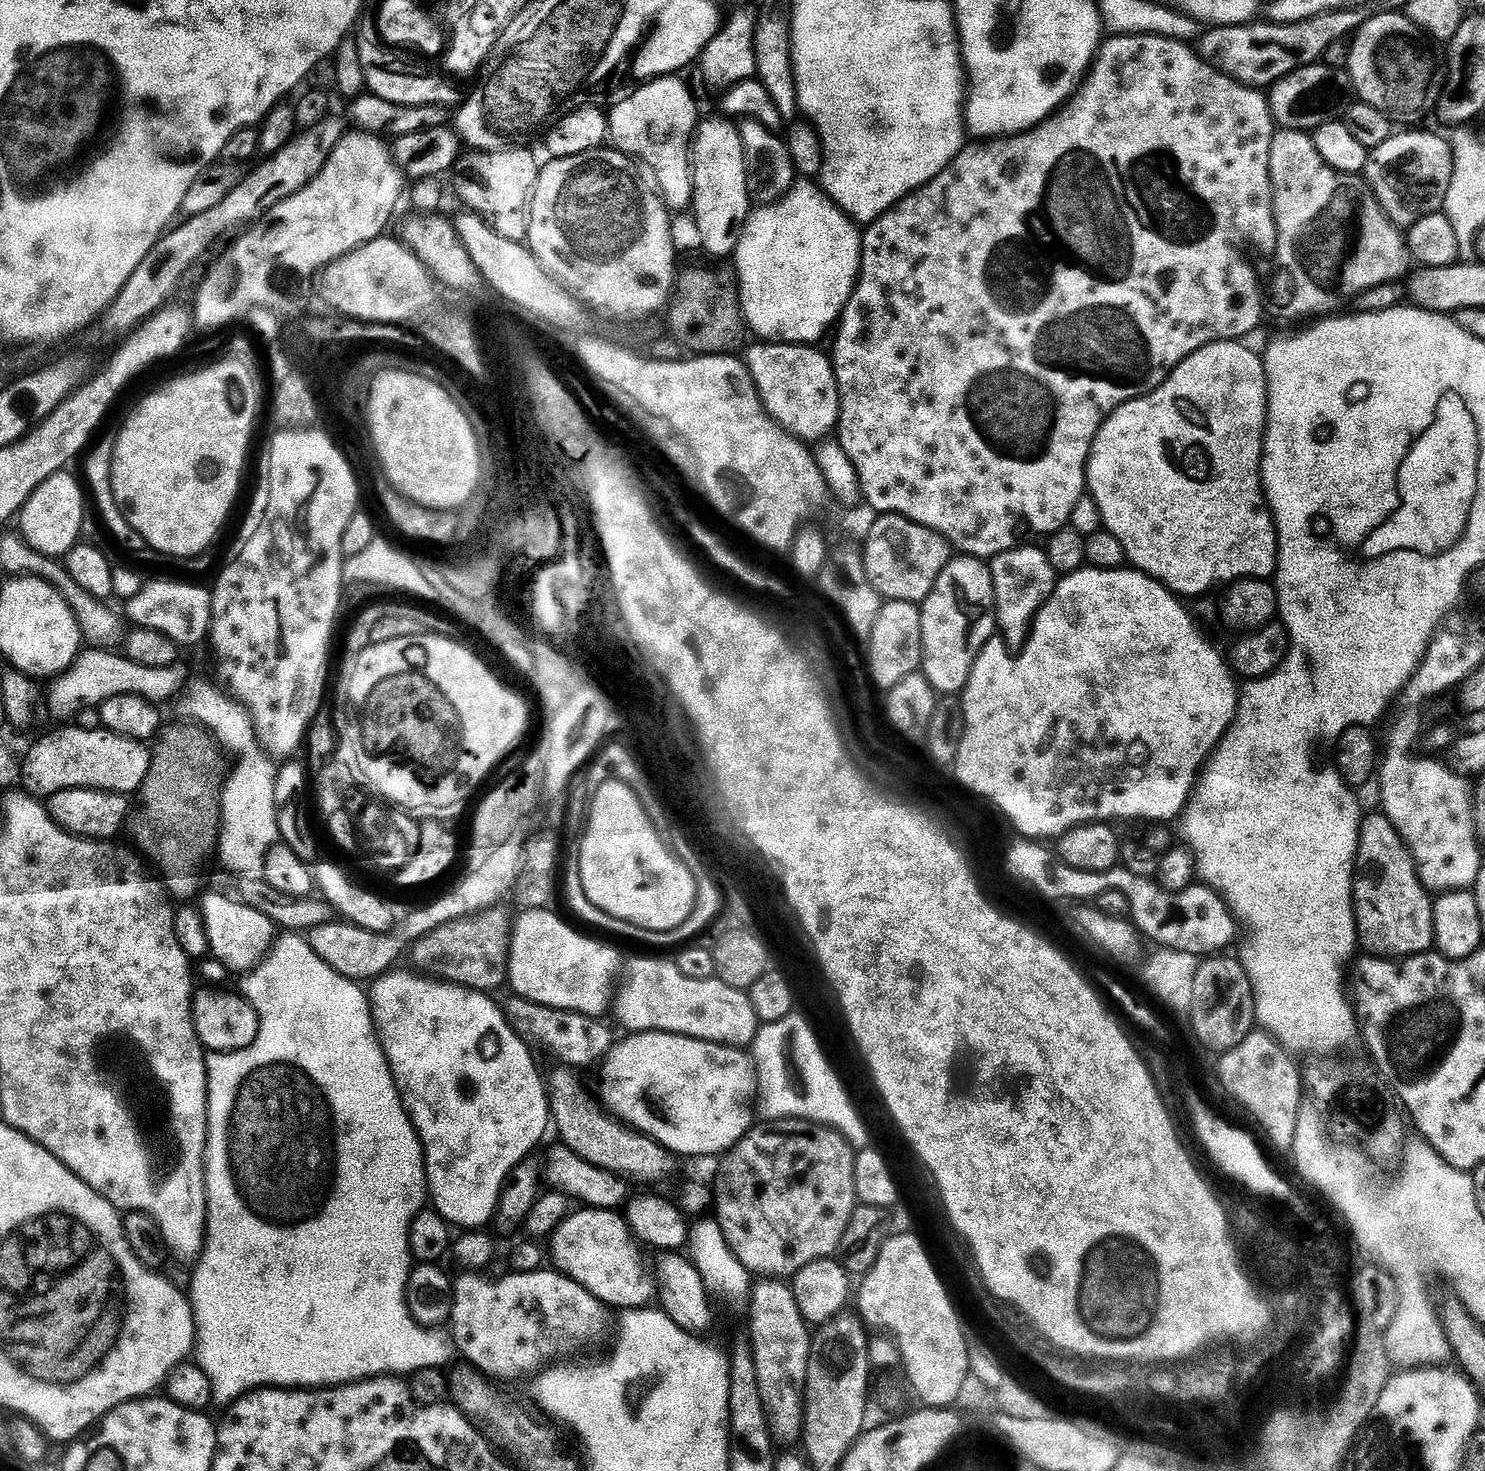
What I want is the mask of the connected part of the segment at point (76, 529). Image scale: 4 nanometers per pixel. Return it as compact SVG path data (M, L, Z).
M63 470L46 478L30 494L28 501L18 513L19 535L23 536L25 544L29 544L34 551L41 552L43 556L62 558L81 539L86 492L81 481L76 481L69 472Z

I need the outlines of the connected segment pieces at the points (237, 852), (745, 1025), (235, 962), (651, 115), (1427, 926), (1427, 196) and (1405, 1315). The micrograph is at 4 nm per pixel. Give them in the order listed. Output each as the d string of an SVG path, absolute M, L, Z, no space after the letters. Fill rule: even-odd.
M248 752L244 760L234 760L234 767L224 781L224 792L220 796L220 847L218 860L224 864L244 864L245 873L252 874L258 866L263 865L268 847L280 840L278 830L278 814L274 802L274 786L276 785L277 765L269 753L256 756L256 752Z
M644 956L629 966L628 981L622 984L614 996L614 1012L616 1008L617 1018L628 1027L629 1033L669 1032L741 1050L747 1049L756 1039L758 1021L747 991L726 986L726 982L722 982L719 978L697 982L695 978L686 978L671 959L655 960L652 956Z
M210 892L203 897L205 900L204 904L202 903L202 911L211 955L221 960L229 973L247 974L271 953L272 945L278 936L278 929L270 918L266 918L266 914L254 910L239 899L231 900L220 892Z
M679 75L658 76L636 86L607 113L608 135L619 152L647 166L673 213L692 206L692 138L698 123L696 100Z
M1383 814L1365 815L1360 822L1356 874L1352 878L1352 909L1356 911L1359 947L1381 958L1407 958L1429 951L1434 944L1433 903L1398 830Z
M1397 131L1390 138L1386 138L1382 146L1369 151L1362 176L1371 186L1372 193L1378 198L1382 210L1385 212L1386 206L1392 206L1389 217L1396 225L1400 221L1400 212L1406 222L1413 224L1420 218L1426 218L1426 214L1441 211L1446 194L1450 190L1453 174L1452 146L1445 137L1443 140L1432 132ZM1404 180L1406 180L1406 188L1404 188Z
M1408 1276L1405 1280L1401 1279L1399 1281L1400 1285L1400 1305L1398 1306L1398 1310L1394 1314L1394 1322L1390 1322L1390 1326L1388 1327L1387 1332L1384 1333L1384 1341L1386 1342L1386 1350L1388 1351L1388 1357L1392 1359L1393 1365L1397 1369L1405 1370L1405 1369L1419 1369L1425 1366L1440 1366L1445 1362L1444 1360L1444 1352L1446 1356L1446 1349L1448 1348L1448 1339L1446 1338L1446 1334L1444 1333L1444 1327L1440 1324L1440 1318L1438 1315L1438 1308L1435 1308L1432 1305L1432 1296L1428 1293L1428 1284L1423 1280L1420 1276Z

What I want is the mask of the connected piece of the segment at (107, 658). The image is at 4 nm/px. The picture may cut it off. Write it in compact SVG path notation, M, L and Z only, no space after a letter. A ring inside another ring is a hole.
M86 648L78 654L74 663L65 670L59 673L52 681L52 686L48 692L48 708L57 716L57 721L68 722L75 717L83 708L96 708L105 700L114 698L122 694L134 694L143 696L151 702L159 702L158 700L168 700L171 696L177 697L181 691L184 676L177 670L177 667L156 668L148 666L138 666L133 660L127 656L109 649Z

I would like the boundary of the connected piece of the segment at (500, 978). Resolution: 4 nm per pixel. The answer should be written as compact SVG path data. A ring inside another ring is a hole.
M493 906L472 916L438 926L429 936L421 936L411 945L412 960L421 973L443 980L449 984L460 984L485 994L491 988L502 985L508 979L508 951L512 945L513 917L503 906Z

